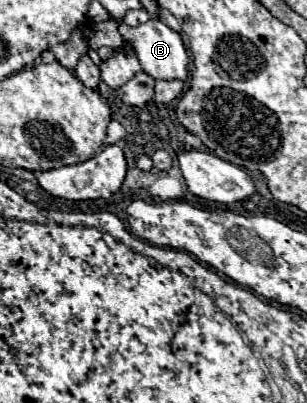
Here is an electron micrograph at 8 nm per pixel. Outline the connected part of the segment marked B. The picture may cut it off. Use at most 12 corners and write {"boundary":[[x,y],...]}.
{"boundary":[[161,20],[119,24],[145,74],[185,80],[181,36]]}

